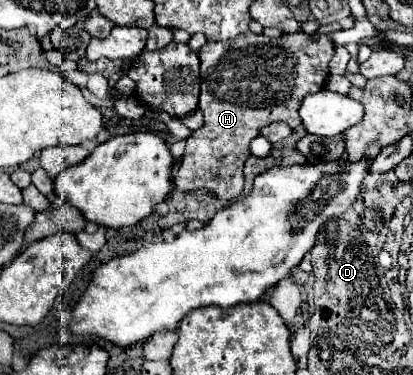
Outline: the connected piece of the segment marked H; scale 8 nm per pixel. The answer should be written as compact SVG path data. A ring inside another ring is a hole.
M252 31L236 37L236 41L218 41L206 43L198 51L200 57L200 77L202 77L202 93L200 93L200 111L204 113L204 127L194 131L186 139L186 151L182 161L174 173L174 185L180 191L196 191L206 189L220 199L236 199L242 195L244 187L244 161L250 157L250 141L260 133L260 129L268 123L282 121L290 129L298 129L302 119L298 115L298 107L302 99L310 93L318 93L324 89L324 79L328 77L328 63L334 55L334 41L330 37L320 37L312 41L306 33L282 35L278 39L270 39L266 35L254 35Z

